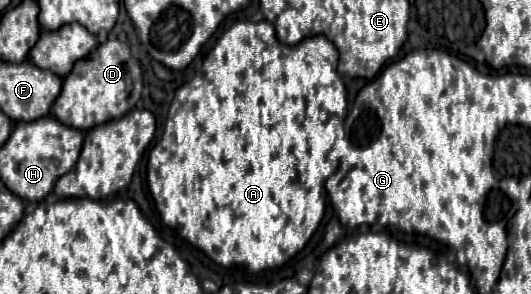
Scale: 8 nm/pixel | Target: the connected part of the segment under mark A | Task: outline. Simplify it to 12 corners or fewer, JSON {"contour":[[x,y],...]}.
{"contour":[[236,21],[148,155],[162,221],[280,267],[348,149],[338,51]]}

